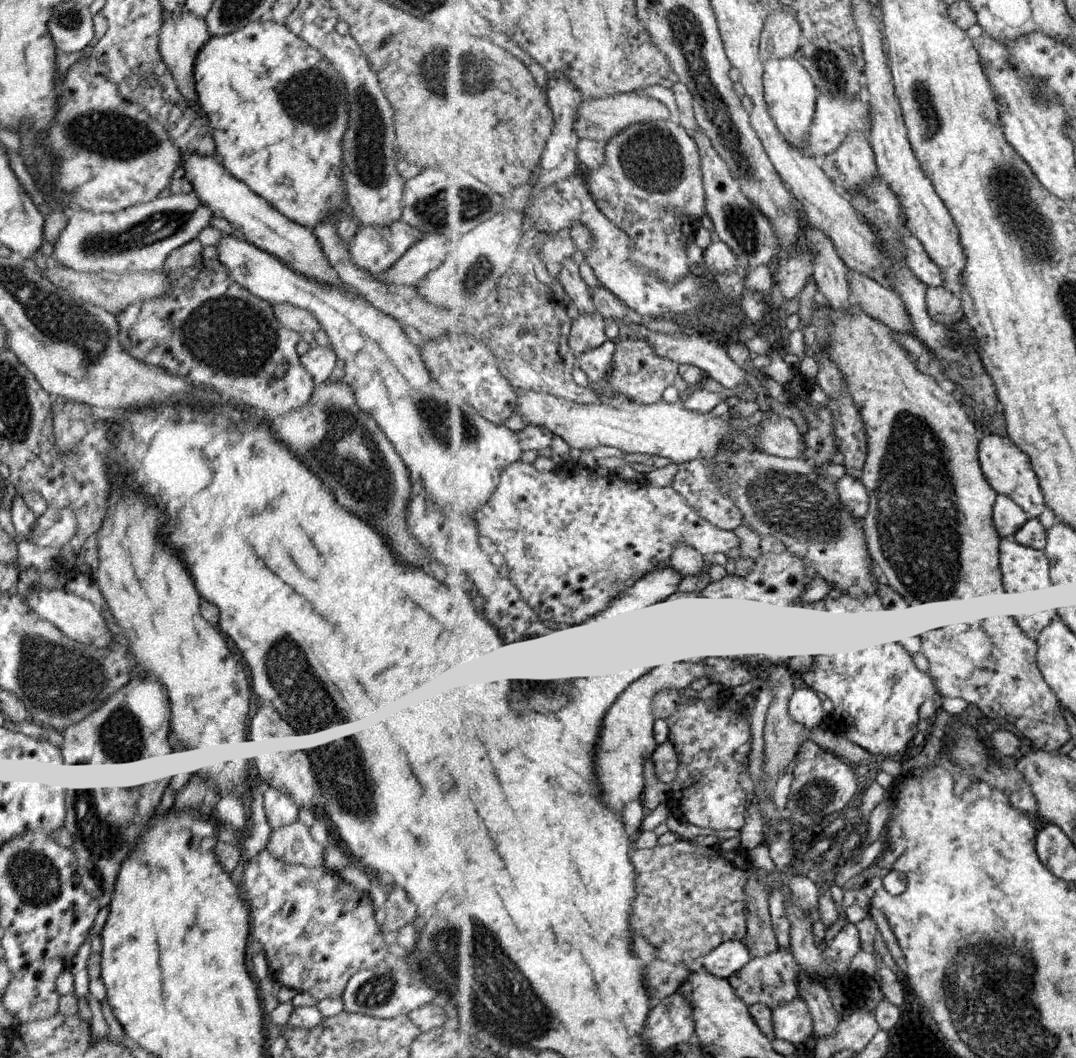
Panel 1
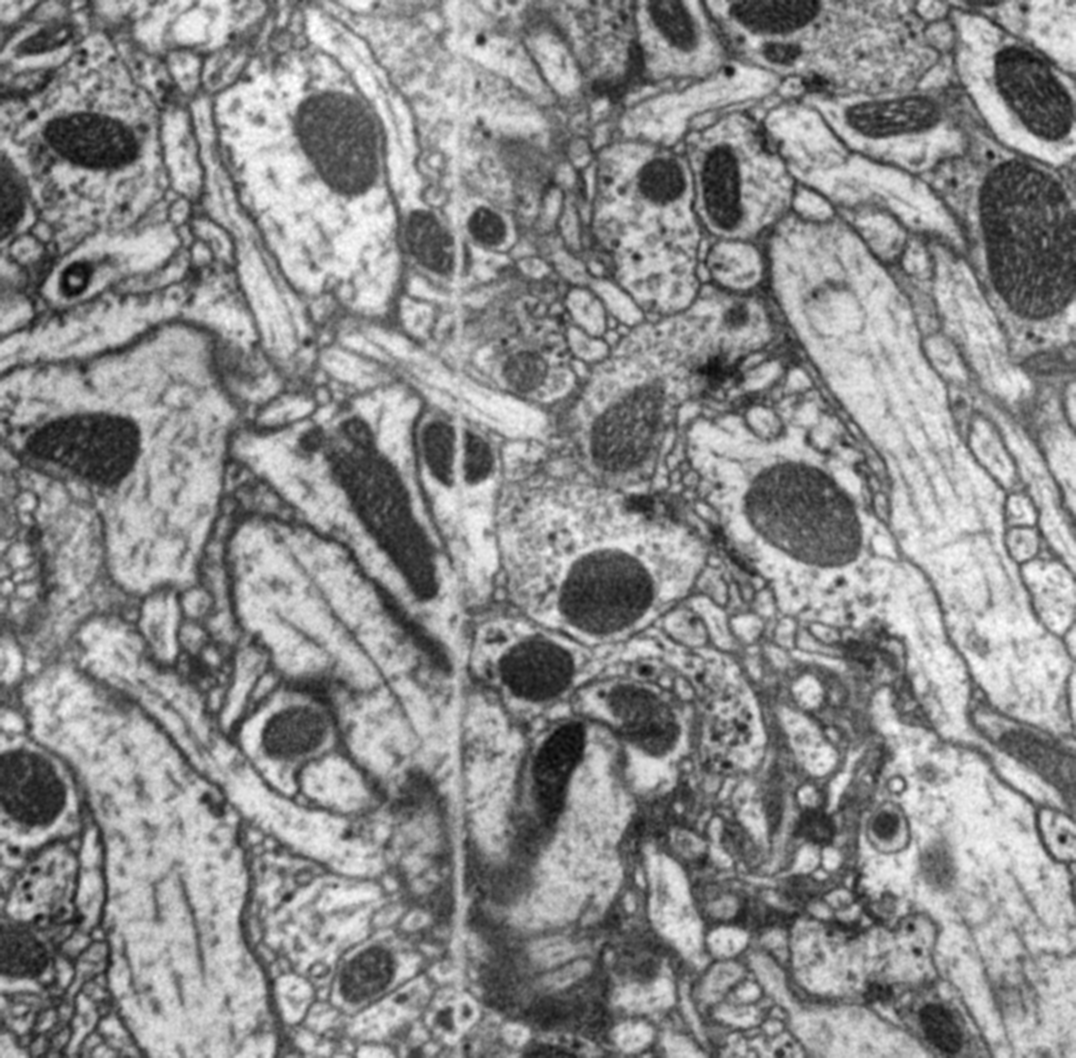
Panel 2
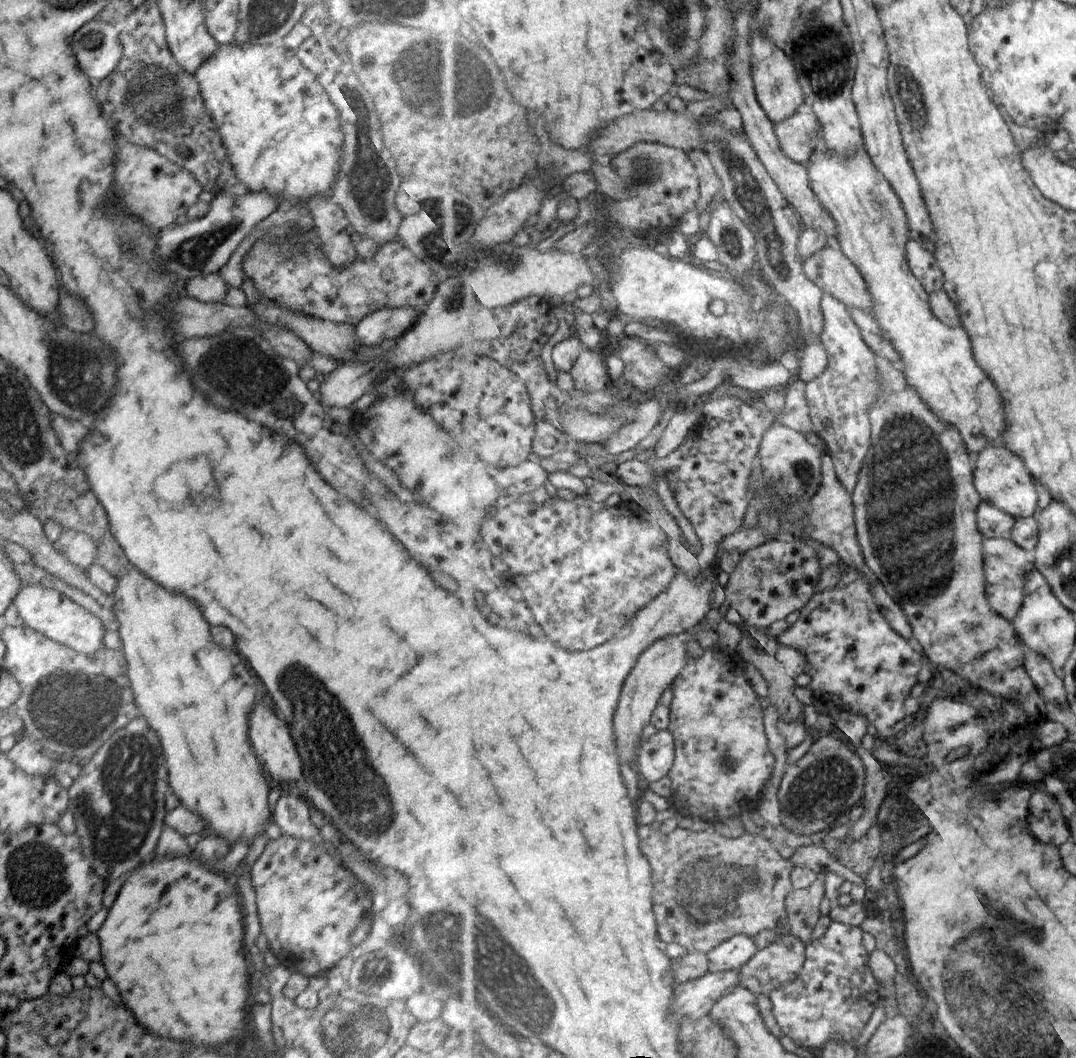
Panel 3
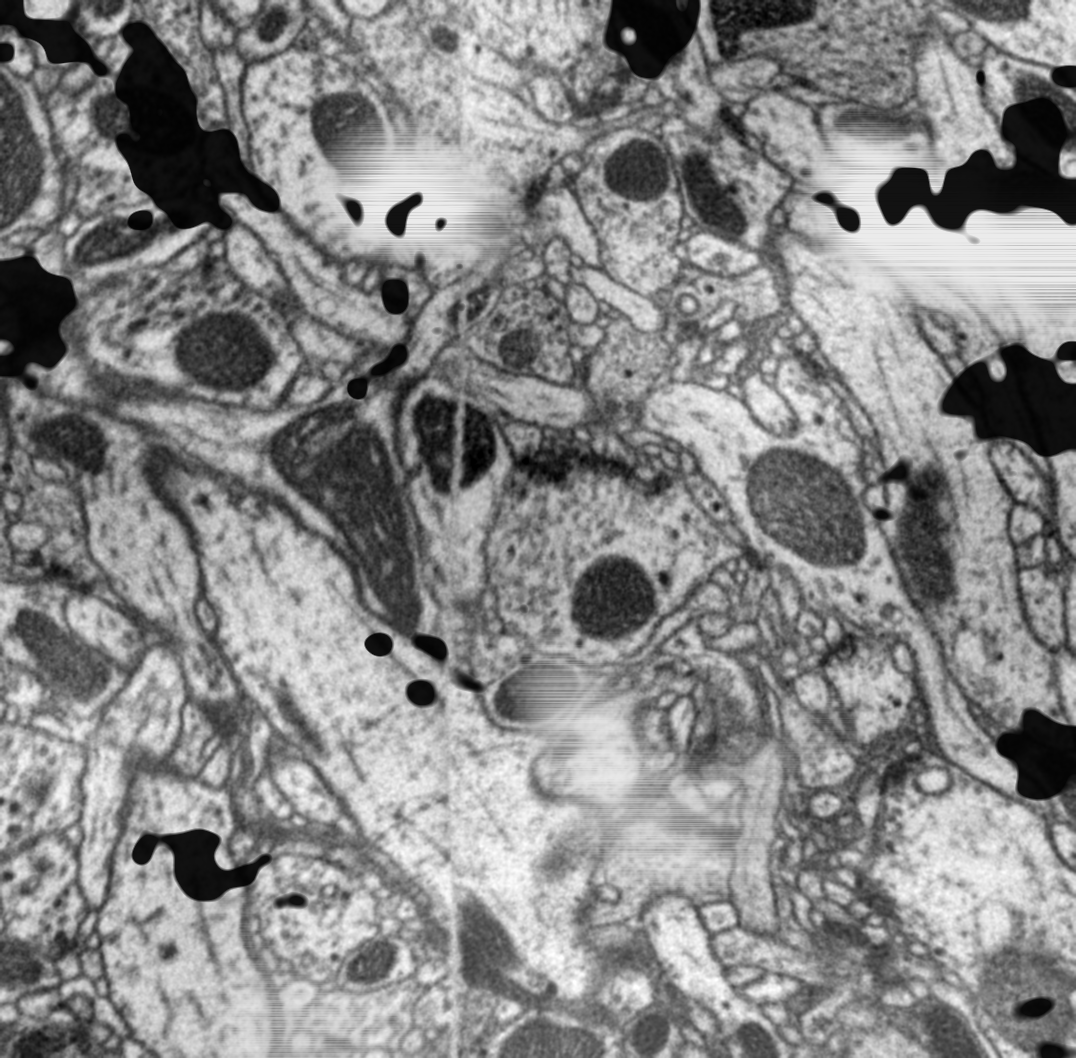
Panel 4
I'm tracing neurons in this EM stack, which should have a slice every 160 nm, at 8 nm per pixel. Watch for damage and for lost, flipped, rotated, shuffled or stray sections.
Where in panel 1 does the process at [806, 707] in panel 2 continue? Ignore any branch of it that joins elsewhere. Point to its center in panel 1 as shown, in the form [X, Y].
[806, 706]

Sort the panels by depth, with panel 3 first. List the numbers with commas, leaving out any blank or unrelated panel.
3, 1, 4, 2

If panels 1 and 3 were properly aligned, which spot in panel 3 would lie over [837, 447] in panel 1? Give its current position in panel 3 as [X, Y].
[829, 443]

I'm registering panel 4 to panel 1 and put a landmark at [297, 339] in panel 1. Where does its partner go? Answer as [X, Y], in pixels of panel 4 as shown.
[301, 354]

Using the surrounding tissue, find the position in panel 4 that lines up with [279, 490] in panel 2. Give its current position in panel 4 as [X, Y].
[268, 492]

